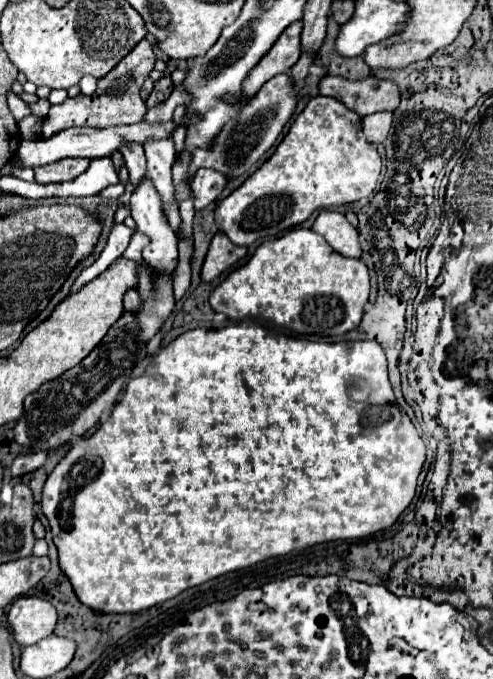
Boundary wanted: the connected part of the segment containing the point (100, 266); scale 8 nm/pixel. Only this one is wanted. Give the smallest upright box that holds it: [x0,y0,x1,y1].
[71,224,135,292]

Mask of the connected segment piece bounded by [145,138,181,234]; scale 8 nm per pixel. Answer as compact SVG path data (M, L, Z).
M173 138L159 140L159 142L147 142L145 156L147 156L147 176L151 178L155 190L161 196L169 226L177 234L181 226L181 218L179 218L179 204L175 202L175 186L171 182L171 166L175 164Z

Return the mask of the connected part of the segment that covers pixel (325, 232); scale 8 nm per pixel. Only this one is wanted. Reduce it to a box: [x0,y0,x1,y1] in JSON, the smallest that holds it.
[313,210,361,258]

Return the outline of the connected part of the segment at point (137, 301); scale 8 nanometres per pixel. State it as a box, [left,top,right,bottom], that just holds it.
[125,290,143,314]

